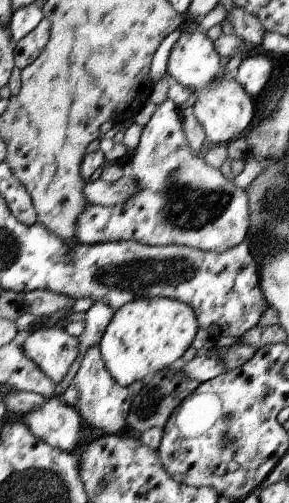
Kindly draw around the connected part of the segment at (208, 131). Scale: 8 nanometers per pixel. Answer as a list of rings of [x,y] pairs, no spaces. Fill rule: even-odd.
[[[233,74],[224,77],[218,84],[198,93],[196,101],[192,104],[194,116],[204,127],[208,146],[228,145],[240,137],[240,134],[250,126],[254,118],[254,101],[244,87],[233,77]]]

